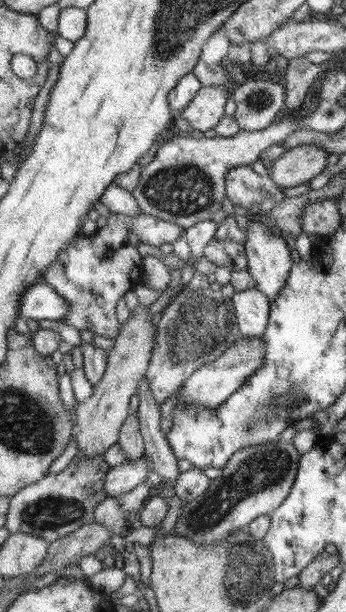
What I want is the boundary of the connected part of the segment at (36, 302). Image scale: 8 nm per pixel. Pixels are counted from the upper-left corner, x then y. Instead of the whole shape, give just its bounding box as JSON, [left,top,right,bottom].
[19,279,70,322]

